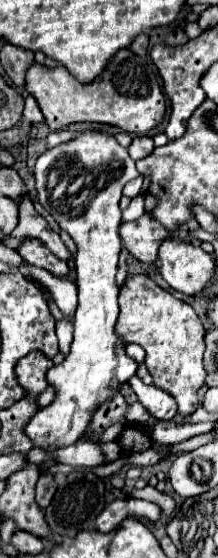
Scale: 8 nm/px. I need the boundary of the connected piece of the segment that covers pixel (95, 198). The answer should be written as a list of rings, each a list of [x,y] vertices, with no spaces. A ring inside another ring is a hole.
[[[82,132],[72,142],[46,150],[36,162],[34,176],[36,176],[36,190],[38,190],[40,204],[54,216],[58,226],[74,238],[78,246],[78,254],[76,254],[78,306],[76,316],[74,316],[74,342],[64,362],[58,366],[52,366],[46,376],[48,384],[56,388],[56,400],[48,408],[38,410],[24,428],[26,436],[32,440],[34,446],[52,452],[56,448],[78,442],[92,420],[92,408],[104,402],[106,398],[110,398],[114,392],[118,392],[122,382],[128,382],[128,378],[134,376],[138,368],[138,364],[126,356],[124,344],[116,336],[116,330],[114,330],[116,318],[118,318],[118,286],[114,278],[118,270],[118,254],[122,248],[120,236],[118,236],[122,214],[120,214],[118,202],[122,198],[124,184],[136,178],[138,170],[128,150],[120,146],[114,136],[100,134],[100,132]]]

